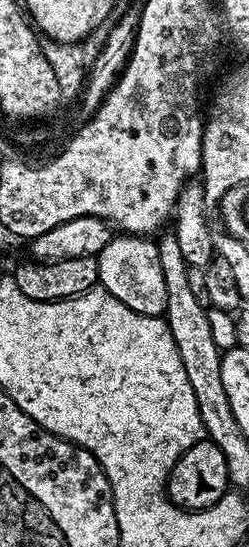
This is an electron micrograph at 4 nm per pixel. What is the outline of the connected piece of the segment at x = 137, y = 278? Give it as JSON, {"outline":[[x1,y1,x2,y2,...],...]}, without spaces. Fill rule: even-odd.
{"outline":[[116,234,97,256,99,283,121,305,129,305,133,313,162,316,167,309,165,297,165,273,161,273,159,244,154,238,142,235]]}

